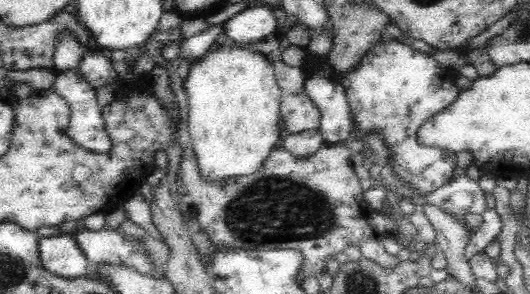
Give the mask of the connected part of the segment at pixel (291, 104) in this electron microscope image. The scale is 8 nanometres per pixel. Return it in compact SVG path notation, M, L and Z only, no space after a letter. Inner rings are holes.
M281 59L270 61L275 69L276 81L281 91L279 119L286 133L296 134L317 129L321 113L314 102L305 94L306 72L302 68L290 67Z

